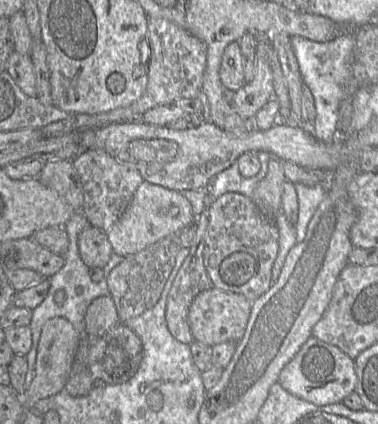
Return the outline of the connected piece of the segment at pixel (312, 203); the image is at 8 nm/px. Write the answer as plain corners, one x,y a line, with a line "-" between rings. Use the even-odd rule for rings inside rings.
324,174
323,182
314,186
294,184
298,199
298,220
295,226
297,243
305,238
307,226
326,195
328,174

